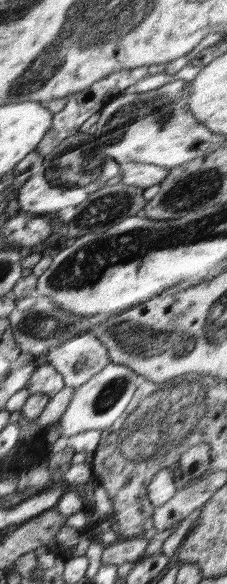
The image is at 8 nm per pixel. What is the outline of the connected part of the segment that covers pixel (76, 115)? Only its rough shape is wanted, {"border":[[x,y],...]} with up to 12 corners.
{"border":[[164,64],[111,73],[55,113],[36,151],[49,158],[63,139],[124,89]]}

